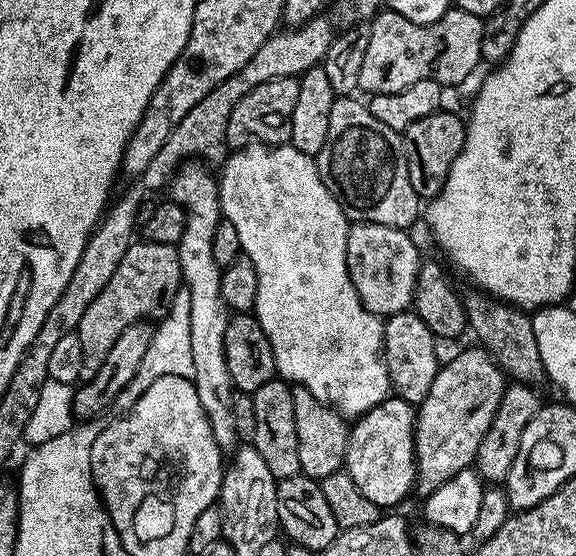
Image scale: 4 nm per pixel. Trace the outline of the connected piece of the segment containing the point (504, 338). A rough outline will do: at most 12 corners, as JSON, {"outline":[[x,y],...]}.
{"outline":[[463,296],[470,331],[504,377],[538,385],[540,351],[524,309]]}

